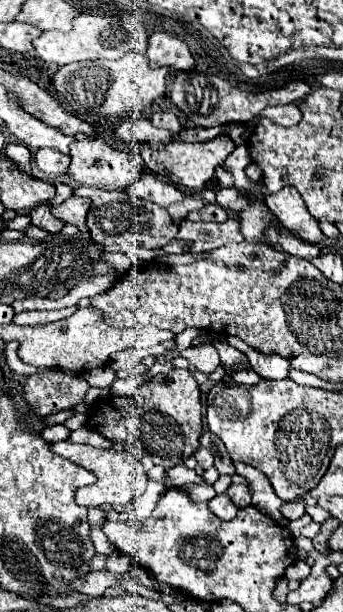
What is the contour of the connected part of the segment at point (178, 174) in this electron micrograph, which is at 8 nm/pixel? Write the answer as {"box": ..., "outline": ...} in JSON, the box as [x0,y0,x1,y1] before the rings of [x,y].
{"box":[131,133,235,191],"outline":[[[223,133],[223,135],[217,135],[217,137],[211,139],[211,141],[205,141],[205,143],[171,141],[171,143],[165,145],[165,149],[151,149],[151,147],[145,145],[145,143],[133,143],[131,149],[133,149],[137,155],[141,155],[141,159],[145,161],[145,165],[147,165],[155,175],[167,177],[169,181],[173,181],[173,183],[177,183],[177,185],[183,185],[183,187],[189,189],[189,191],[191,191],[191,189],[197,191],[197,189],[203,189],[203,187],[211,181],[211,177],[213,177],[217,165],[235,149],[235,143],[229,139],[227,133]]]}

